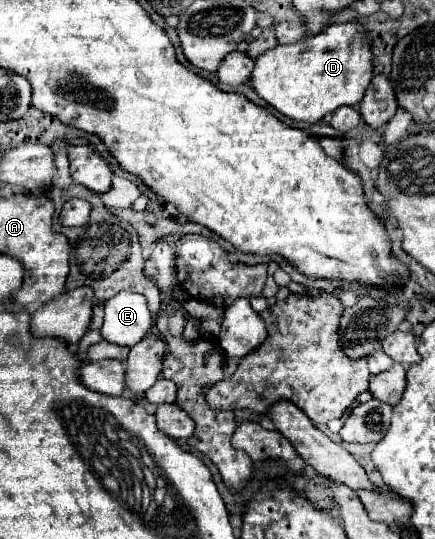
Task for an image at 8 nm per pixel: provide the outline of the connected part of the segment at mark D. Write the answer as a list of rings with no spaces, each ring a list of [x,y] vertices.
[[[346,21],[346,23],[334,23],[330,29],[324,29],[318,33],[318,37],[304,37],[298,43],[290,45],[278,45],[266,53],[262,53],[256,59],[256,67],[252,71],[252,87],[256,93],[270,103],[280,113],[296,119],[296,121],[308,121],[316,123],[324,119],[328,113],[334,113],[342,105],[358,105],[362,101],[364,91],[374,75],[372,65],[372,37],[364,29],[358,29],[358,21]]]

